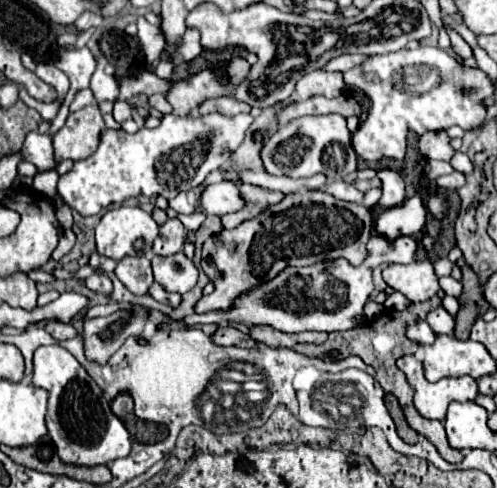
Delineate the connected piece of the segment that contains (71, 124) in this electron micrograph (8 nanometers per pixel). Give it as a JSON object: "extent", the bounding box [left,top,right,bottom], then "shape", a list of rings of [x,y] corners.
{"extent":[52,104,104,160],"shape":[[[90,104],[68,116],[66,124],[52,136],[54,158],[62,160],[84,160],[94,154],[100,132],[104,128],[98,106]]]}

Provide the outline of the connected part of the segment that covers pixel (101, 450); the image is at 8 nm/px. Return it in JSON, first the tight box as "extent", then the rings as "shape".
{"extent":[32,346,130,466],"shape":[[[40,346],[34,352],[32,384],[48,392],[46,428],[62,462],[72,466],[108,466],[130,454],[130,434],[118,416],[110,410],[104,392],[76,362],[76,358],[56,346]]]}

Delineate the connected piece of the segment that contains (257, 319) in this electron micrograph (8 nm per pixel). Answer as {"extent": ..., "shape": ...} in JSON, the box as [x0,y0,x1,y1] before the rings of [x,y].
{"extent":[184,232,416,332],"shape":[[[374,232],[368,242],[368,250],[370,256],[360,266],[350,266],[344,258],[338,258],[304,268],[286,268],[274,280],[264,282],[262,286],[258,286],[258,290],[252,290],[250,294],[238,298],[234,308],[230,308],[228,312],[194,313],[184,318],[184,325],[226,324],[228,320],[236,320],[246,326],[268,324],[280,332],[304,332],[304,330],[338,332],[338,330],[358,328],[362,320],[362,308],[368,302],[370,292],[374,290],[372,266],[382,264],[386,260],[400,264],[412,262],[416,252],[416,240],[412,236],[398,236],[394,240],[388,240],[386,236]]]}

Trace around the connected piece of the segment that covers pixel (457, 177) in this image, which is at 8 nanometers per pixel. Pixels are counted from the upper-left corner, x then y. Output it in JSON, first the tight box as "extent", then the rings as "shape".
{"extent":[434,172,466,190],"shape":[[[452,172],[448,176],[440,176],[434,180],[438,188],[444,188],[444,190],[458,190],[460,186],[466,184],[466,176],[462,172]]]}

